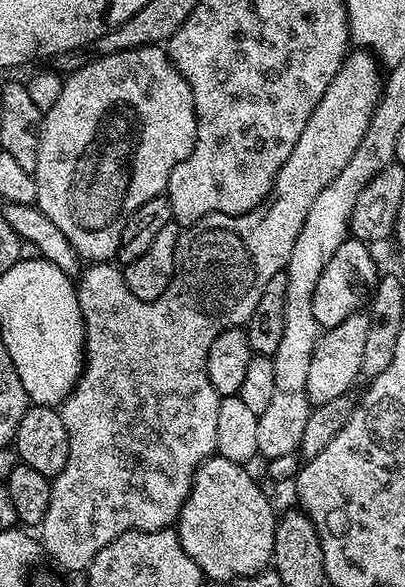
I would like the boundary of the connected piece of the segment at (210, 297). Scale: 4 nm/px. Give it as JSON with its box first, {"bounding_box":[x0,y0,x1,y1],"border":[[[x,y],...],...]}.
{"bounding_box":[39,48,382,571],"border":[[[360,48],[346,53],[345,59],[341,61],[341,66],[335,72],[335,76],[327,88],[327,92],[323,92],[323,100],[319,100],[319,104],[315,104],[315,112],[311,112],[311,116],[307,120],[307,128],[303,128],[303,136],[299,136],[295,148],[291,148],[291,156],[287,156],[283,168],[279,168],[277,179],[273,182],[269,197],[260,206],[256,206],[254,210],[249,210],[245,214],[208,214],[206,218],[186,225],[181,231],[175,248],[173,279],[169,285],[169,290],[163,292],[163,296],[159,296],[159,300],[144,302],[131,296],[120,265],[98,262],[86,265],[82,269],[76,287],[77,303],[81,309],[81,319],[85,325],[85,365],[81,368],[81,379],[77,382],[76,388],[70,392],[68,398],[59,407],[63,428],[67,428],[67,440],[69,441],[67,468],[63,468],[63,472],[59,472],[59,476],[52,479],[51,504],[47,508],[47,516],[39,527],[39,533],[41,533],[39,542],[44,553],[46,550],[63,569],[84,571],[91,559],[99,552],[99,548],[111,544],[111,540],[115,540],[123,532],[128,530],[164,530],[176,523],[189,495],[189,490],[193,487],[193,477],[197,475],[197,469],[209,458],[214,457],[217,449],[218,415],[222,397],[215,392],[215,388],[211,384],[211,376],[207,376],[207,352],[211,352],[211,343],[215,341],[215,336],[219,336],[219,332],[229,330],[232,326],[248,323],[249,317],[255,312],[255,304],[259,304],[259,296],[263,296],[267,284],[271,284],[273,277],[284,271],[287,260],[291,260],[291,248],[295,248],[295,239],[299,237],[299,228],[303,228],[303,220],[307,220],[307,212],[311,212],[311,204],[315,204],[315,196],[319,196],[319,192],[323,192],[323,188],[327,188],[327,184],[331,184],[331,180],[335,180],[335,176],[339,176],[339,172],[343,172],[347,160],[351,160],[351,156],[355,156],[355,148],[359,148],[359,144],[363,140],[363,132],[367,132],[367,124],[371,124],[371,116],[375,112],[377,101],[381,99],[382,89],[382,67]]]}

